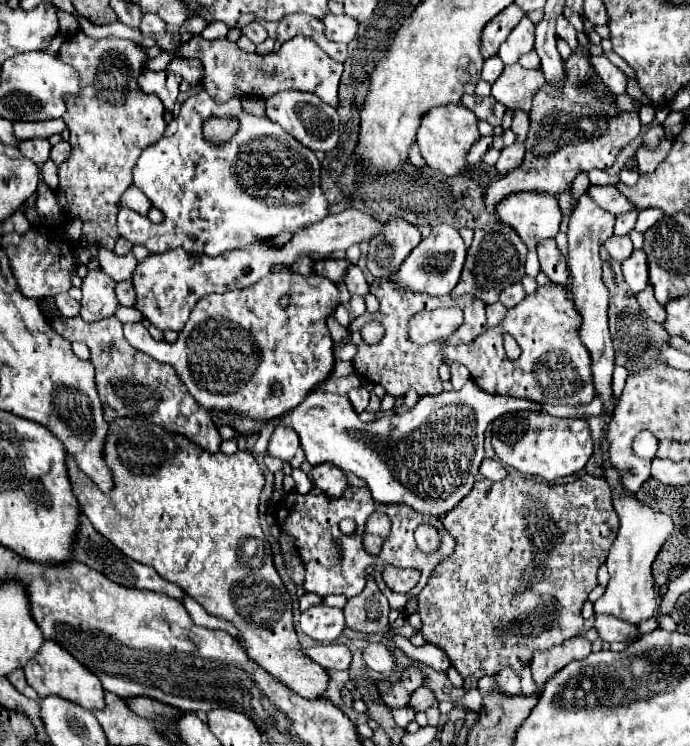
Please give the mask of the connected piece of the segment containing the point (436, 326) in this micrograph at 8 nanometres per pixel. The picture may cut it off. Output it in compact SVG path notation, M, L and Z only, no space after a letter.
M433 309L415 315L409 323L409 337L419 343L439 341L451 335L463 323L463 313L459 309Z

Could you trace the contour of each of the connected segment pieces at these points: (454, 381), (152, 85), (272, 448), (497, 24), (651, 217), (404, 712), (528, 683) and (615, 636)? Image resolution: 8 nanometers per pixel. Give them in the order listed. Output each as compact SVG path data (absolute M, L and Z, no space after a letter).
M449 363L449 369L451 369L451 385L457 391L469 381L469 371L465 369L465 365L459 363Z
M143 71L143 75L139 77L139 87L145 93L157 95L167 111L173 111L173 105L179 95L179 85L181 85L181 77L173 73L167 75L165 71L159 71L159 73Z
M277 427L271 435L267 451L273 457L279 457L281 461L289 461L289 459L293 459L297 447L299 447L299 443L297 443L295 431L289 431L289 427Z
M511 3L505 11L501 11L501 15L497 15L497 19L491 19L483 31L481 37L481 55L483 59L489 59L493 55L497 55L501 43L507 39L507 35L517 27L517 23L525 17L525 11L521 11L521 7L517 7L515 3Z
M643 209L643 211L639 211L637 223L635 223L635 231L645 233L661 217L663 217L663 211L661 209Z
M410 707L392 709L393 718L399 727L406 729L409 723L415 719L415 711Z
M527 665L525 669L521 669L521 689L525 695L531 695L535 691L535 685L533 685L533 675L531 675L531 667Z
M597 615L595 629L599 631L599 637L607 643L629 641L639 635L637 627L633 627L631 623L625 623L623 619L615 619L615 615Z

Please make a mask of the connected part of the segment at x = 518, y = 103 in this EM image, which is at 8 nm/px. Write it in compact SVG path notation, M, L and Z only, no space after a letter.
M519 63L505 65L501 77L493 83L493 97L509 109L529 113L533 93L545 83L541 71L523 69Z

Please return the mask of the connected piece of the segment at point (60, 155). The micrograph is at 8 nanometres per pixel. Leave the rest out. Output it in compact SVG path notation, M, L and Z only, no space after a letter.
M59 141L53 149L51 149L51 161L55 165L61 165L67 157L69 157L69 151L71 151L71 145L67 141Z

